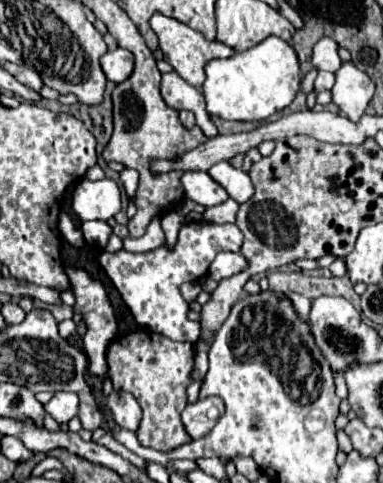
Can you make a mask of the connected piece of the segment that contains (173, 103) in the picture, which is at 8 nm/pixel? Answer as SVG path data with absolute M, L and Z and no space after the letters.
M177 72L163 74L161 78L161 96L169 108L175 110L191 110L199 122L199 128L205 132L207 138L217 136L217 126L213 124L211 116L205 110L205 100L201 90L187 84Z

